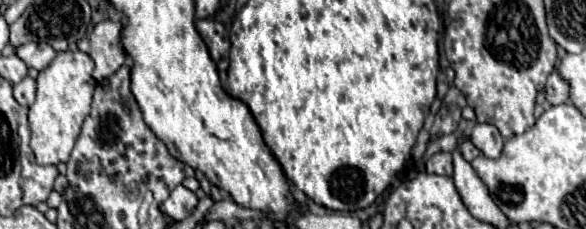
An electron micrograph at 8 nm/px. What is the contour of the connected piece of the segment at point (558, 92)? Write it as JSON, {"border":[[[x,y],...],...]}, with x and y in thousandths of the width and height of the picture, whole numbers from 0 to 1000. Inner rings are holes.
{"border":[[[942,314],[935,332],[935,358],[932,358],[932,437],[939,454],[962,454],[969,445],[969,367],[952,332],[952,314]]]}

